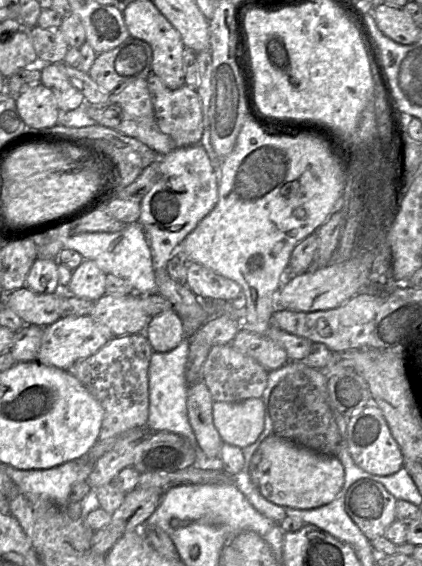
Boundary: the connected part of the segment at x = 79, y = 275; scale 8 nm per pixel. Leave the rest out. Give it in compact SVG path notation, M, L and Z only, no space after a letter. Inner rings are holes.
M83 260L72 271L66 293L77 298L97 301L106 294L106 274L92 260Z

